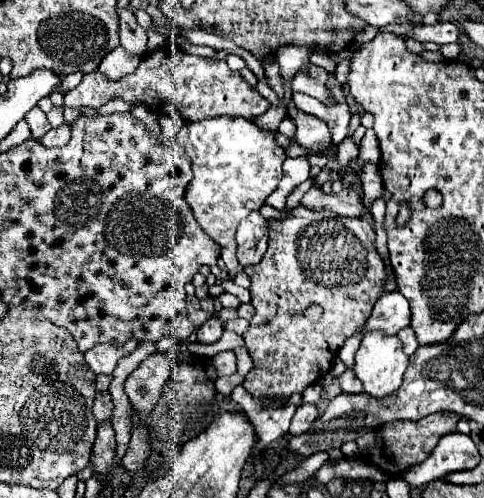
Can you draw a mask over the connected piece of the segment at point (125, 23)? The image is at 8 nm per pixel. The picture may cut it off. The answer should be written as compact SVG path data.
M120 10L120 44L132 54L146 54L146 30L136 22L130 10Z

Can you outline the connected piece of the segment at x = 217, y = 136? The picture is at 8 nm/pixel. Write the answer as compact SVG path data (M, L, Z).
M206 118L202 122L188 124L188 156L192 160L194 178L186 188L186 202L194 212L196 222L202 230L214 238L224 250L234 250L234 234L242 218L250 212L260 210L266 198L278 188L282 178L282 162L286 160L286 148L276 142L276 130L264 130L246 118Z

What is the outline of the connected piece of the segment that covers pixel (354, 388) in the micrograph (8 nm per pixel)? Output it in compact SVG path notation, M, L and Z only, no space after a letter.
M346 370L338 378L338 384L340 384L340 390L346 392L346 394L358 394L358 392L362 392L362 382L356 378L356 374L352 370Z

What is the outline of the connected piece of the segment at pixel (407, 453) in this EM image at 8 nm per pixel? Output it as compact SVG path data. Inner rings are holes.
M430 414L418 422L390 422L390 424L380 424L378 428L374 428L374 436L376 442L374 446L362 448L360 450L360 458L366 460L368 464L380 468L382 472L386 472L390 478L398 478L402 476L408 468L422 464L422 460L426 460L430 456L430 452L436 448L438 440L444 434L456 432L456 424L458 424L460 416L458 414Z

